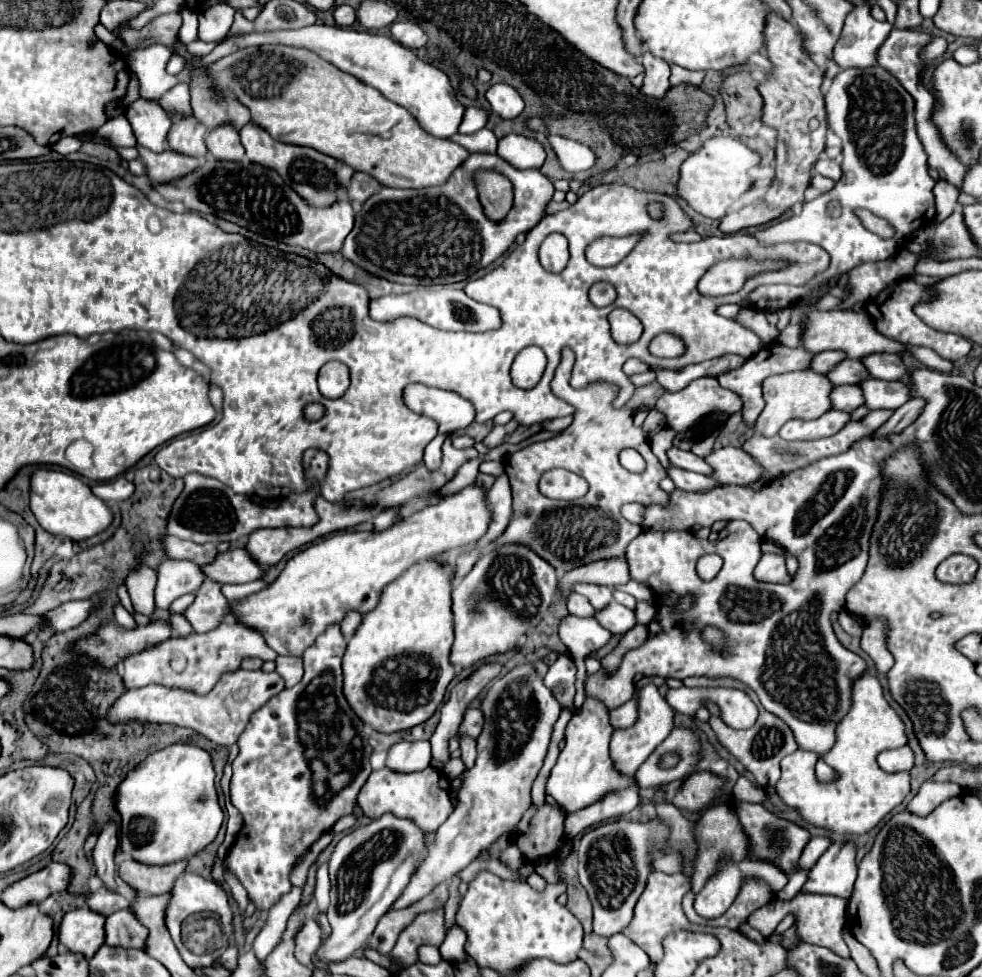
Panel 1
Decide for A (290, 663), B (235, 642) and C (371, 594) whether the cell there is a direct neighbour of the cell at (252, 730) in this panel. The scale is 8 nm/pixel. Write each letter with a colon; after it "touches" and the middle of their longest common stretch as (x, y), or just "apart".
A: touches (301, 677)
B: apart
C: touches (319, 634)

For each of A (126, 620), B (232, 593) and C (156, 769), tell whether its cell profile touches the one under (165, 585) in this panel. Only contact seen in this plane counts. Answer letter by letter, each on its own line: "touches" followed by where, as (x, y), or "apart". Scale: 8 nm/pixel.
A: apart
B: apart
C: apart

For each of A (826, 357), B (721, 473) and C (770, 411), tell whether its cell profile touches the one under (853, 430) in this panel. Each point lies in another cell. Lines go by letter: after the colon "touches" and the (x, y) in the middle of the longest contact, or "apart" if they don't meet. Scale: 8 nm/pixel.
A: apart
B: touches (753, 460)
C: touches (765, 436)

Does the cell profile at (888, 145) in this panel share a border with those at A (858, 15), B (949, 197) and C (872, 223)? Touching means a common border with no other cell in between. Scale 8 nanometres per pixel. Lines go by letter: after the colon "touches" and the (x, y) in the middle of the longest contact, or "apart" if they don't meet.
A: touches (859, 68)
B: touches (934, 201)
C: touches (877, 216)

